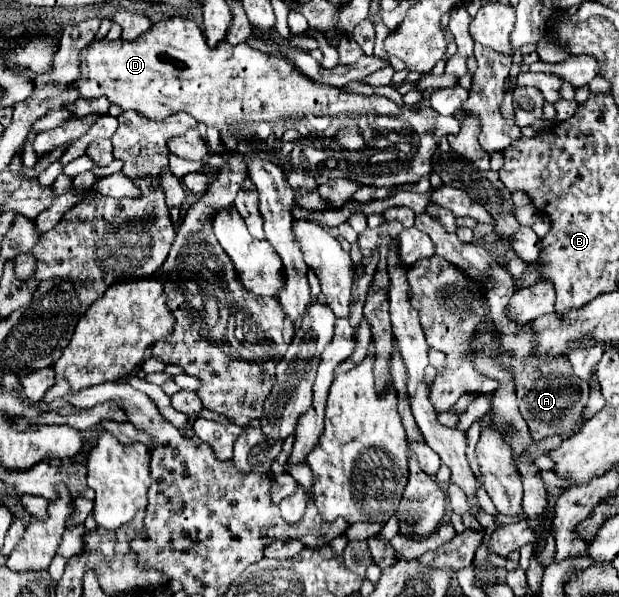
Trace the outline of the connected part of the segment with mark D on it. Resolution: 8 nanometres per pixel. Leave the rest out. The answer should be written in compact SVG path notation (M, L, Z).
M172 17L166 21L160 21L152 25L138 41L124 43L124 41L92 41L90 47L82 49L82 77L86 79L86 87L78 87L80 95L84 99L106 95L112 103L120 105L124 111L138 111L154 121L162 121L168 115L176 113L188 113L196 121L206 123L208 127L216 127L220 131L220 137L226 137L228 123L248 123L248 121L272 121L276 117L304 117L304 115L329 115L340 113L378 113L378 115L402 115L406 113L406 121L412 125L412 129L420 137L448 137L452 133L458 133L460 123L454 117L442 117L440 113L434 113L434 109L426 105L396 105L390 99L378 95L359 95L344 91L342 87L334 87L328 83L318 83L308 79L304 73L300 73L292 63L288 63L284 57L274 57L260 53L256 49L250 49L246 43L230 45L220 43L216 49L208 49L206 39L200 33L200 27L184 17Z

